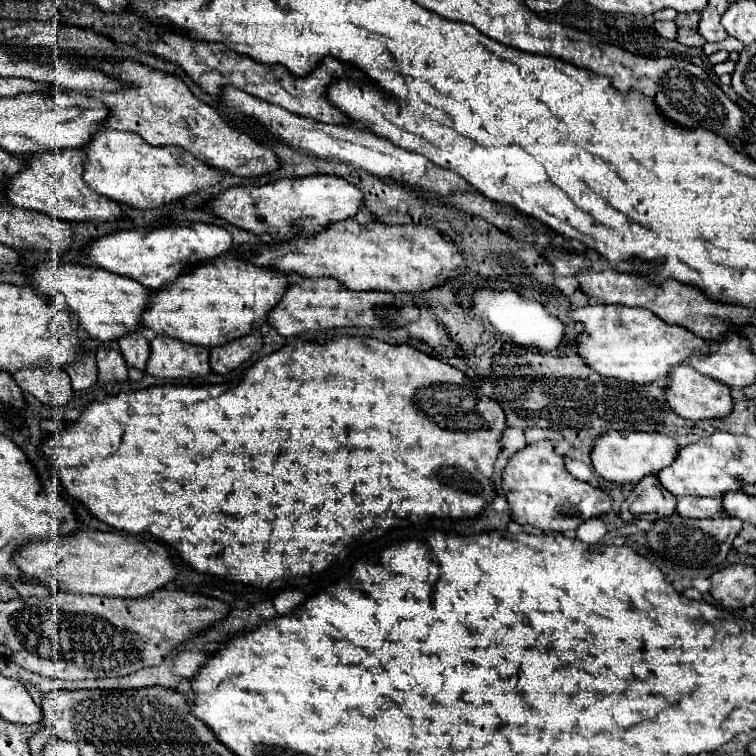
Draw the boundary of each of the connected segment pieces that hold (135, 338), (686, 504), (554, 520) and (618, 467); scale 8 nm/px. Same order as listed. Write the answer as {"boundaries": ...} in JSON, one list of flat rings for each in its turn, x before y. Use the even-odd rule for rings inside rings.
{"boundaries":[[[141,331,139,333,131,333,129,337,119,339,119,349,121,349,123,359,127,361,127,365,145,371,151,347,149,347,149,341,143,337]],[[679,497,677,513,693,519,713,519,723,515,721,497]],[[537,441,515,453,503,471,503,489,513,509,513,521,533,525,543,533,577,529,583,521,605,515,613,505,613,499,603,489,577,481,565,469,563,457,555,453,555,441]],[[607,431,603,433,593,451,591,451,591,459,593,459,593,467,595,471,611,483,617,485,629,485,629,483,639,483,643,477,647,475,655,475,659,473,663,467,671,465,671,461,677,457,679,453,679,443,669,437,669,435,661,435,661,433,641,433,641,431]]]}

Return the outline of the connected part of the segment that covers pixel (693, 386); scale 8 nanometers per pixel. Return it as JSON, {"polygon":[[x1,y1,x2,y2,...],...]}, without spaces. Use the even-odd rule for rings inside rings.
{"polygon":[[689,365,675,367,671,379,673,379,671,385,665,389,665,399,677,415,681,415,685,419,699,421,699,419,721,419,721,417,727,417,733,411,731,389,725,383,715,381,711,377,705,377,699,371,691,369]]}

